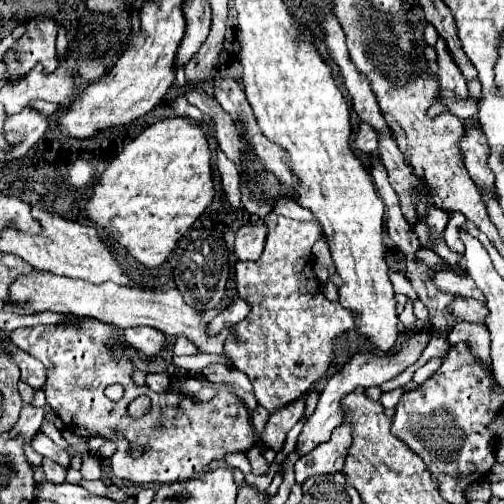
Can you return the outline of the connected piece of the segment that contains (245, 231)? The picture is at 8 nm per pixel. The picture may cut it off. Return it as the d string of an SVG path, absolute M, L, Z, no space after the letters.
M244 225L236 231L236 255L240 261L254 261L264 251L266 241L266 225Z

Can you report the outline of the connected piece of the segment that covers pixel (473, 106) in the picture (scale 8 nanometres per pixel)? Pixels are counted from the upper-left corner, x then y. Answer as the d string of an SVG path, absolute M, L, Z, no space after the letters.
M454 97L454 99L438 99L432 103L432 107L428 109L428 117L438 117L440 113L444 111L450 111L452 115L456 115L458 119L466 121L466 119L476 119L476 113L478 113L478 103L480 101L474 101L472 97L468 97L468 101L462 101L460 97Z

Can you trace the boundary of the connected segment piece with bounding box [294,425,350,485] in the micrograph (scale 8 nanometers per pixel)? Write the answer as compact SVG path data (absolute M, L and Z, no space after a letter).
M338 425L332 433L332 439L326 445L318 445L314 453L308 453L306 457L300 457L296 461L296 483L304 485L304 481L314 475L336 473L342 467L346 449L350 449L350 427Z

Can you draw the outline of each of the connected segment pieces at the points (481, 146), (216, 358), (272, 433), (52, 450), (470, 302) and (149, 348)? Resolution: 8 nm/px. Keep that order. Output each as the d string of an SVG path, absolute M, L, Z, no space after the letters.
M466 123L466 135L462 137L462 151L464 151L464 161L466 169L472 177L472 181L480 189L494 191L494 173L488 167L488 145L486 145L486 135L482 133L480 127Z
M200 353L200 355L173 356L173 364L177 368L185 370L202 371L208 363L224 363L224 359L228 361L226 355L206 355L206 353Z
M298 399L272 413L266 423L266 429L260 433L260 443L266 449L278 453L286 441L286 433L302 419L302 413L304 413L304 399Z
M36 433L30 445L32 445L32 449L34 449L36 453L40 453L42 457L48 457L48 459L60 463L62 467L70 467L70 457L68 457L68 453L66 453L62 447L54 445L52 439L46 437L44 433Z
M454 297L454 301L448 305L448 311L452 315L456 315L458 319L464 321L472 321L472 323L484 323L488 317L488 309L486 305L482 305L476 299L462 299L462 297Z
M146 327L126 329L124 339L128 345L132 345L134 349L138 349L140 353L146 353L146 355L158 355L164 349L164 341L166 341L166 337L162 337L162 333L158 333L156 329L146 329Z

